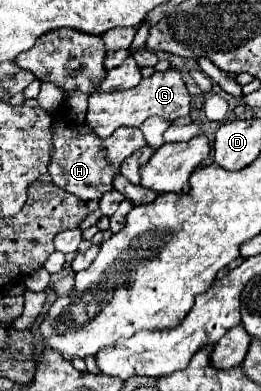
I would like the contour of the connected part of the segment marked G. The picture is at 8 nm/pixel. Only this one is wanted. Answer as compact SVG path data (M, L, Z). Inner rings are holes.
M170 68L166 72L154 72L152 78L144 78L136 88L118 92L94 92L88 96L88 110L84 118L82 132L94 132L100 138L108 138L120 126L140 126L150 116L160 116L164 120L176 120L190 114L190 94L178 70Z

